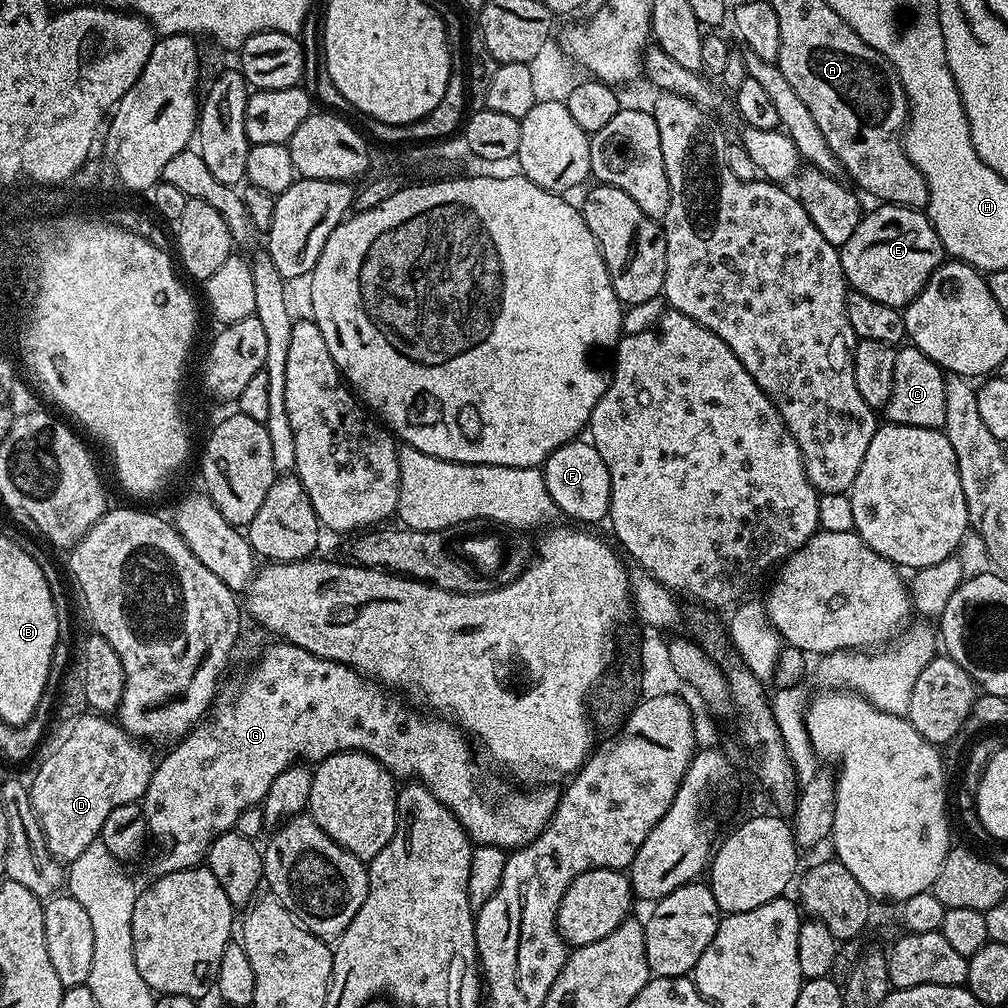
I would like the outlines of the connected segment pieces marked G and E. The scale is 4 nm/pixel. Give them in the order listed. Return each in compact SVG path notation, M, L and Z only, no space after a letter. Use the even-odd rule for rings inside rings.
M287 642L272 643L276 644L270 645L261 654L260 661L241 678L240 685L237 688L230 689L225 696L223 693L215 701L210 715L207 718L201 719L200 723L173 747L177 748L173 752L166 753L164 761L161 759L157 763L156 769L152 771L148 789L144 791L142 797L142 807L144 809L144 816L148 820L148 835L151 843L153 845L156 843L156 849L152 852L152 868L156 876L165 876L178 870L197 867L207 857L208 847L212 845L214 838L218 838L223 832L233 831L239 825L236 823L239 822L240 815L247 808L252 808L255 804L257 807L257 805L264 801L266 794L270 790L270 782L274 782L274 778L278 778L278 774L282 774L282 770L286 770L290 765L297 763L297 761L319 762L325 760L327 756L333 756L339 752L365 752L373 756L387 772L392 773L393 777L401 778L400 776L408 776L404 778L411 778L413 781L425 784L436 795L438 802L442 802L456 815L458 822L462 825L465 832L467 832L468 839L476 846L488 845L503 850L525 848L530 842L534 842L534 838L538 838L538 834L542 834L545 826L552 821L552 815L556 812L557 789L552 789L555 788L552 786L536 786L531 790L525 790L523 787L513 786L507 779L504 779L505 781L496 780L491 784L488 781L487 774L484 773L483 766L472 757L473 745L470 743L469 737L461 732L452 721L443 718L429 718L427 715L421 714L415 707L409 706L403 699L393 695L389 689L377 684L374 680L369 680L367 676L361 676L353 668L347 668L345 664L339 664L336 660L321 660L319 656L310 654L306 650L302 650L298 646Z
M886 203L876 206L873 212L865 211L858 230L850 234L838 251L849 289L897 310L907 308L946 256L934 226L923 211Z

